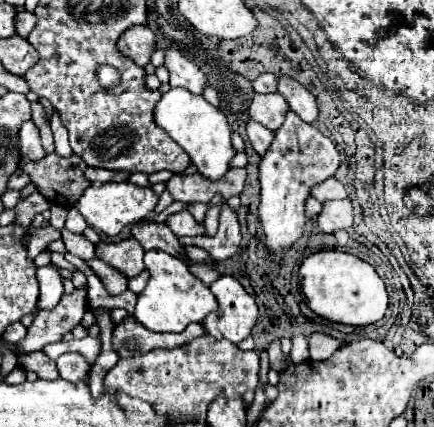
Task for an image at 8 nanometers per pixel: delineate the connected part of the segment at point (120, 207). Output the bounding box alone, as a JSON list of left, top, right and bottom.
[75,181,159,235]

